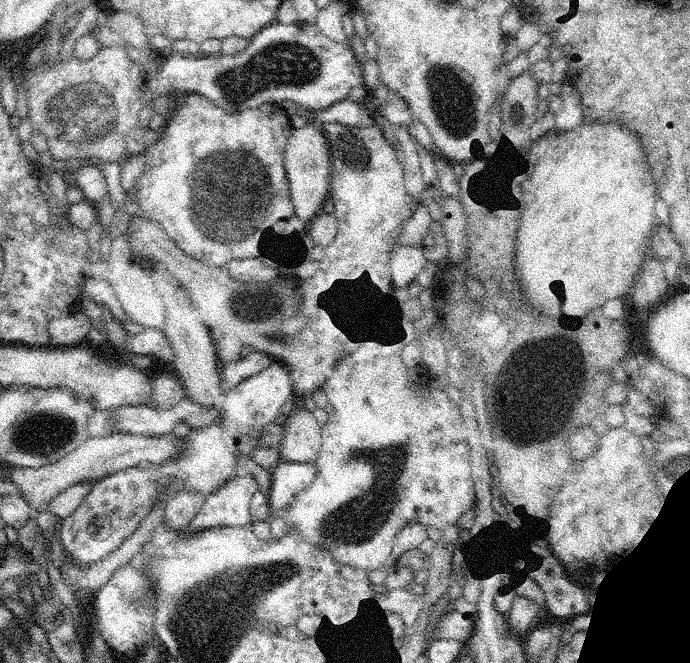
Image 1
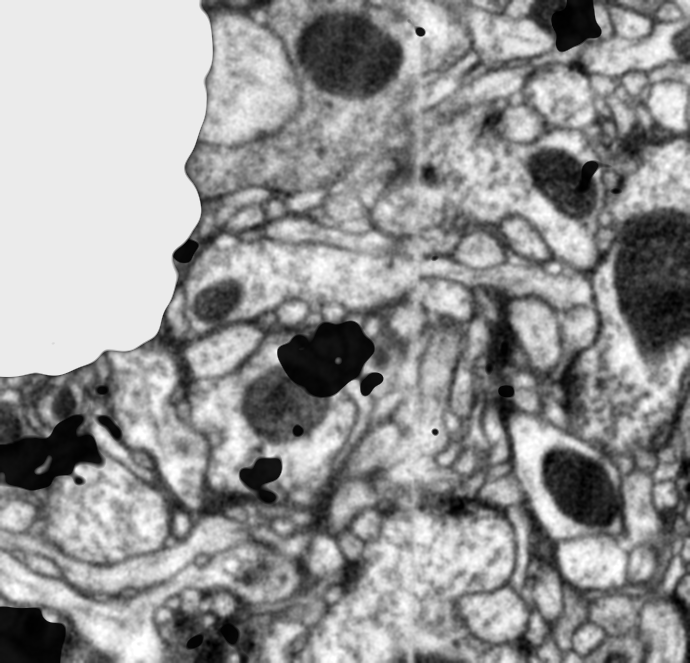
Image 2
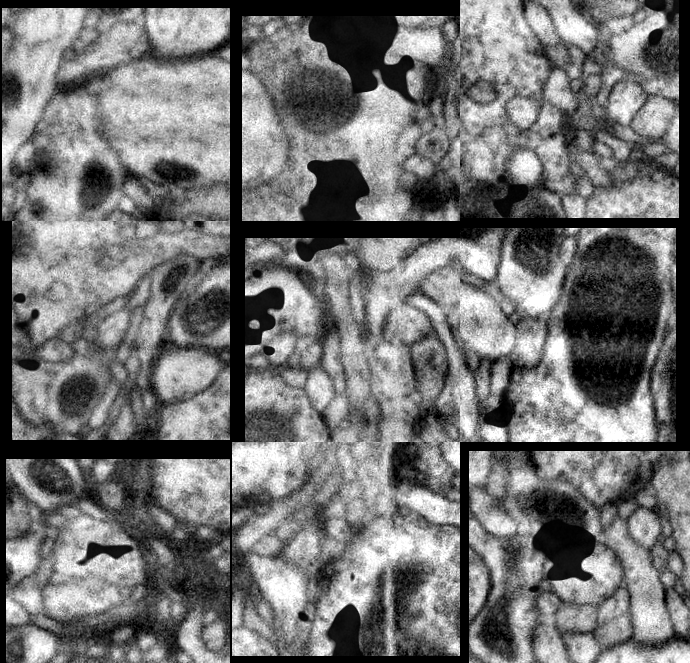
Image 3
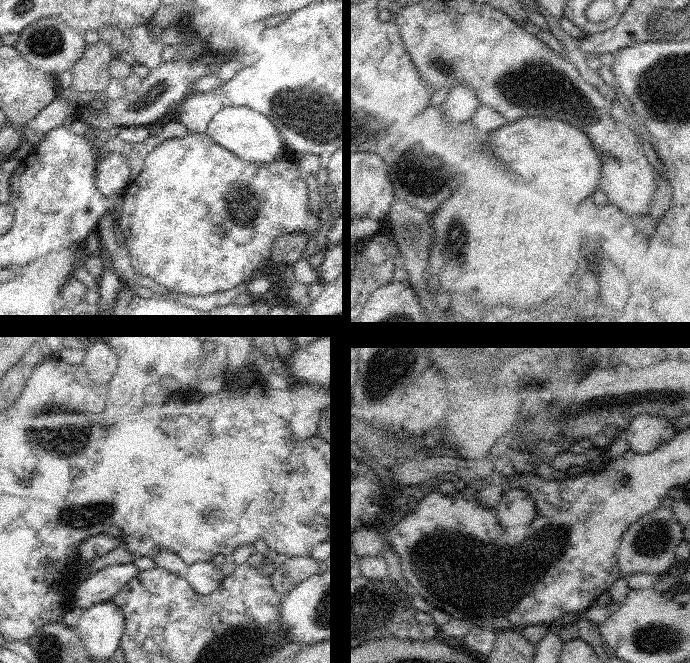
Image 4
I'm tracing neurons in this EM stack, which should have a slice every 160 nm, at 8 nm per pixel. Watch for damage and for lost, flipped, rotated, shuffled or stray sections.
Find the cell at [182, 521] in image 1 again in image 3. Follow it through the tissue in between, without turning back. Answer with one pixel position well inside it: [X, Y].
[533, 332]

